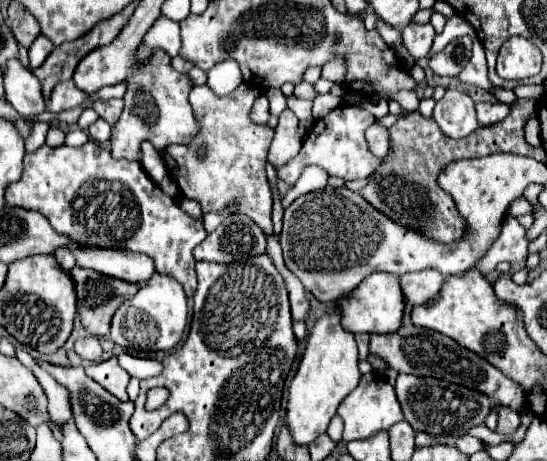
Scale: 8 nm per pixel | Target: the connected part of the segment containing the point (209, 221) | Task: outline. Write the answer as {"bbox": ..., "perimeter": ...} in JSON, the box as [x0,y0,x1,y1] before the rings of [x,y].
{"bbox":[203,205,234,233],"perimeter":[[[228,205],[223,211],[218,213],[208,213],[203,215],[203,225],[208,233],[213,232],[224,219],[231,217],[234,212],[234,205]]]}

